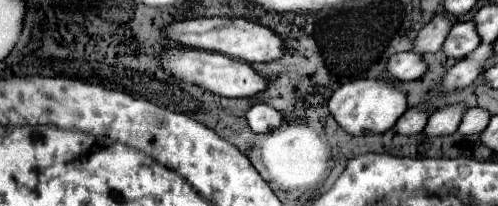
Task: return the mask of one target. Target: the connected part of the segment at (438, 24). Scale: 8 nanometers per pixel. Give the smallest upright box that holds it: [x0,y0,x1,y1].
[412,16,450,56]

